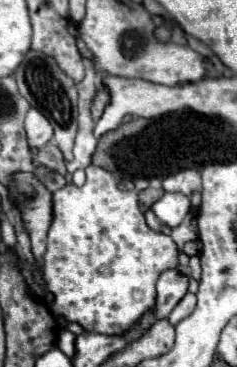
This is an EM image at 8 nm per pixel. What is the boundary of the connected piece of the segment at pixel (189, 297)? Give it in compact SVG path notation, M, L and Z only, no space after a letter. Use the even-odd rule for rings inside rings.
M188 292L177 305L175 305L175 309L171 311L171 315L169 315L169 321L171 321L171 325L177 325L181 319L185 319L185 317L189 317L191 313L193 313L193 309L195 309L197 303L197 297L195 294Z

